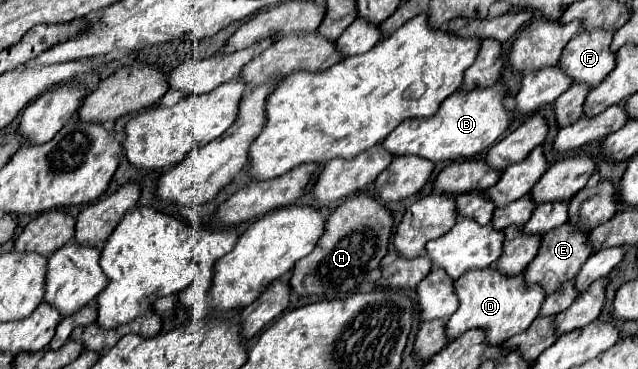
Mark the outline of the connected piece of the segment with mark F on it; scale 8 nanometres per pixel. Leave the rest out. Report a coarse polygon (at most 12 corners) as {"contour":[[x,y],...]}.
{"contour":[[610,29],[580,31],[560,57],[596,87],[616,67]]}

